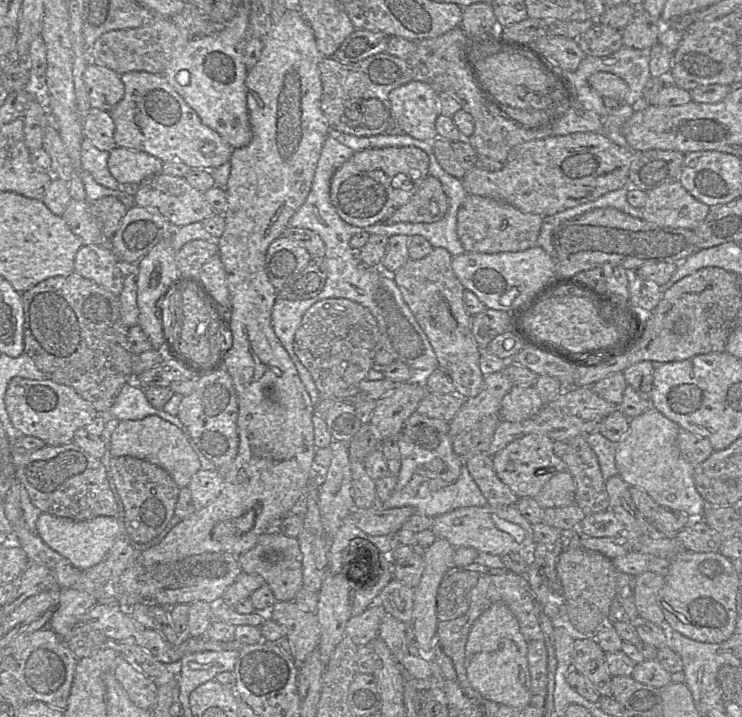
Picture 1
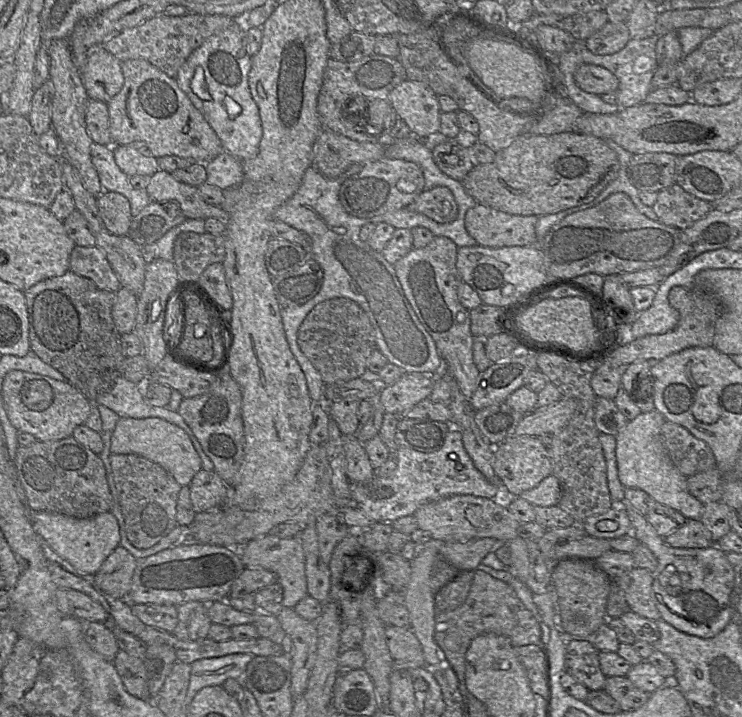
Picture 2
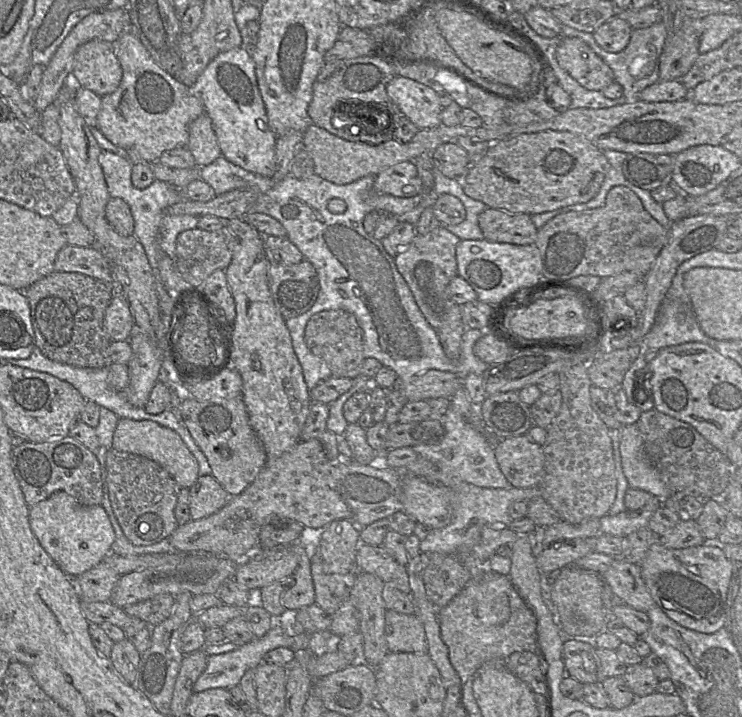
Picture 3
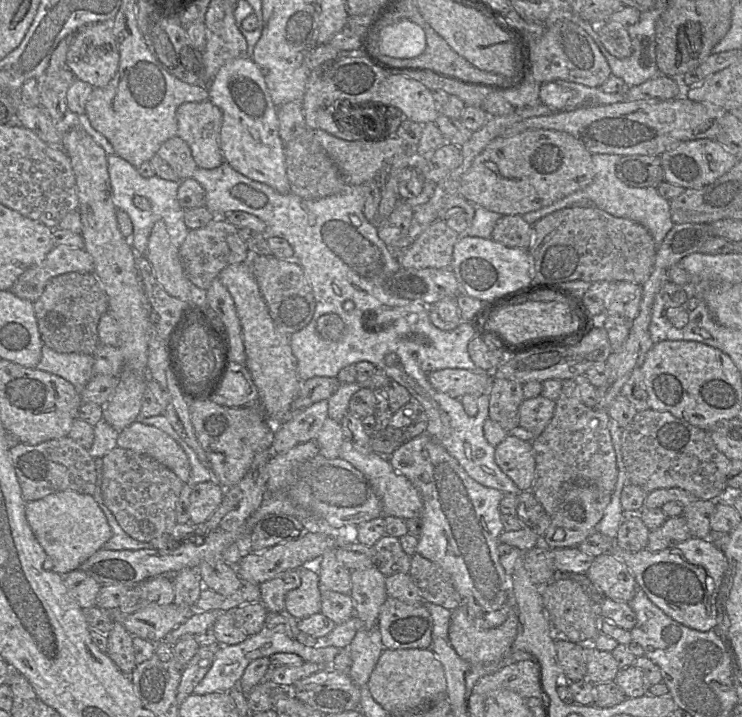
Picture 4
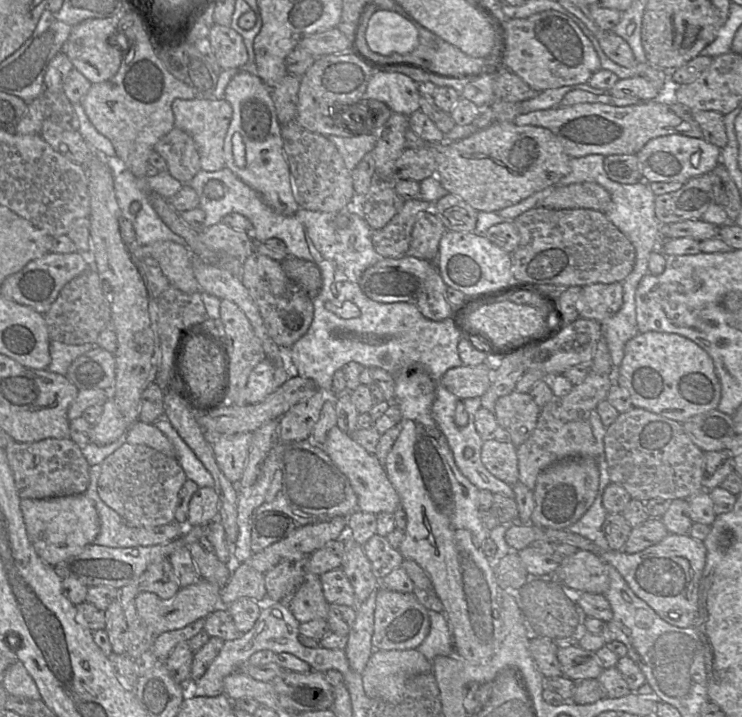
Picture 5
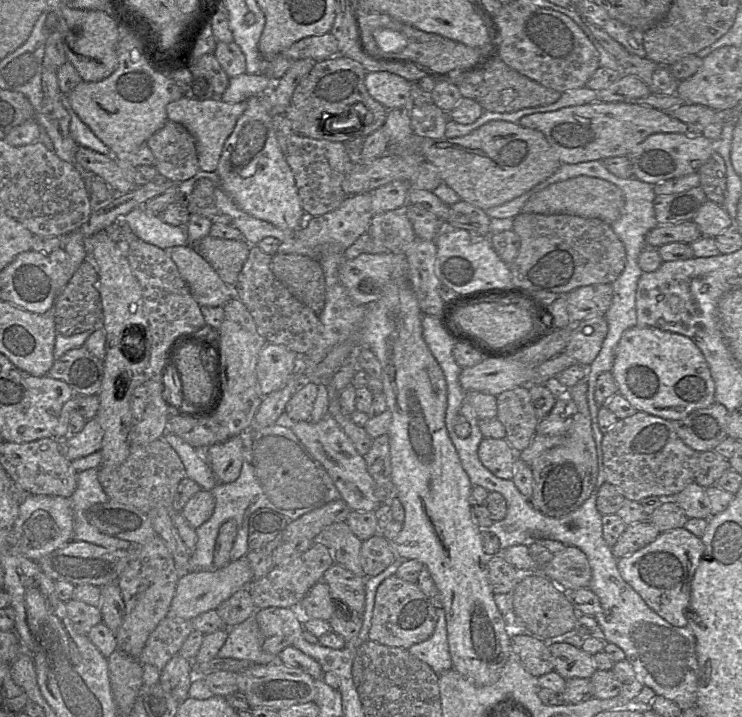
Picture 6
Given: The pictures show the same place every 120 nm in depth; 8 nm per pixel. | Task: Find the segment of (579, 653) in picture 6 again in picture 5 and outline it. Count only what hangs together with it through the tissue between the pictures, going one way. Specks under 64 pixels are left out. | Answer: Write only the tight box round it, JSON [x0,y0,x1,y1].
[557,645,603,680]

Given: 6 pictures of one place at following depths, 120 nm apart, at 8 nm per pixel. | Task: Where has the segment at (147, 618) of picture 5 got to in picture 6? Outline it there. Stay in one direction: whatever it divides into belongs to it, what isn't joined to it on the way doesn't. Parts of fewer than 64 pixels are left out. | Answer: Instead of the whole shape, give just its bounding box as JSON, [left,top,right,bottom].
[167,557,253,620]

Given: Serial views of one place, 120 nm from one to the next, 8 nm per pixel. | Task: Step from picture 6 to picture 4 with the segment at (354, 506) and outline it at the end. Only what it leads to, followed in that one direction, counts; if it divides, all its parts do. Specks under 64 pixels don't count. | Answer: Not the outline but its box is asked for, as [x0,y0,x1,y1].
[340,439,423,520]

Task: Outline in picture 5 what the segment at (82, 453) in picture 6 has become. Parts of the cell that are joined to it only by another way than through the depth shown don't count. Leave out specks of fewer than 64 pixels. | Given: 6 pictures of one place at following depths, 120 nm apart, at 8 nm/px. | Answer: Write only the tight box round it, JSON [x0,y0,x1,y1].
[90,397,128,445]

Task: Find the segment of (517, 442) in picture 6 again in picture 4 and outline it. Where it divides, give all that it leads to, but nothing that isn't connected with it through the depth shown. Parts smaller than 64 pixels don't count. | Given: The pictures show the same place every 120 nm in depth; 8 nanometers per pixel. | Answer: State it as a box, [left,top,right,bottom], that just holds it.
[519,395,556,437]

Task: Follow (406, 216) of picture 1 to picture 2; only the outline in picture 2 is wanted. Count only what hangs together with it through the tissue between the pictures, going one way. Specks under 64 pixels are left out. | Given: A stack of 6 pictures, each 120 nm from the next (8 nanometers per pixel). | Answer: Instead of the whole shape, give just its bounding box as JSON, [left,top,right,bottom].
[407,186,458,223]

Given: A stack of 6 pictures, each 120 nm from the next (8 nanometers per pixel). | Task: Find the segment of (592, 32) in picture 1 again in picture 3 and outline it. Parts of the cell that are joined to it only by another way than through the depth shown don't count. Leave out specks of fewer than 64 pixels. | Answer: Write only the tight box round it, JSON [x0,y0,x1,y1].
[593,15,631,53]

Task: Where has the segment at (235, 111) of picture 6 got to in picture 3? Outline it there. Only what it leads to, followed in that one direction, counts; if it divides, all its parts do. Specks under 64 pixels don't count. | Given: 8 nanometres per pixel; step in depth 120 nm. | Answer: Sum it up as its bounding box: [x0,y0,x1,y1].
[187,113,221,167]

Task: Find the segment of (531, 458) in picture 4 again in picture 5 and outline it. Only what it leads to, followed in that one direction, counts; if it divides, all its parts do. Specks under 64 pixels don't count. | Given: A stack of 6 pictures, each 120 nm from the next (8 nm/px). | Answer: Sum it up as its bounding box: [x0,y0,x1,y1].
[481,438,519,485]

